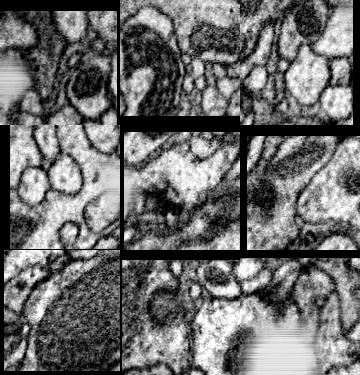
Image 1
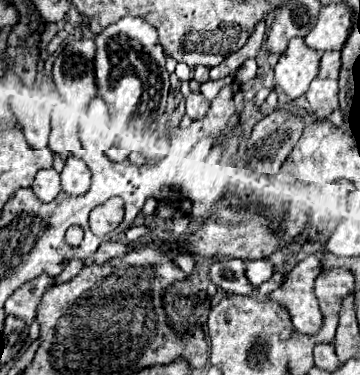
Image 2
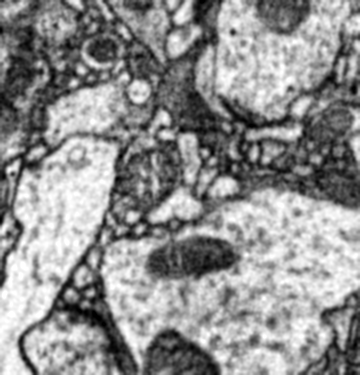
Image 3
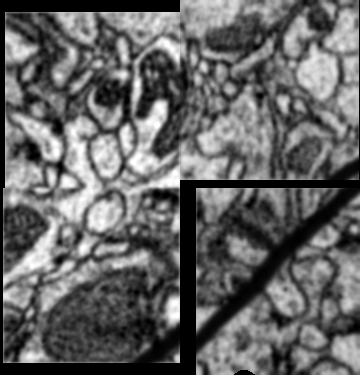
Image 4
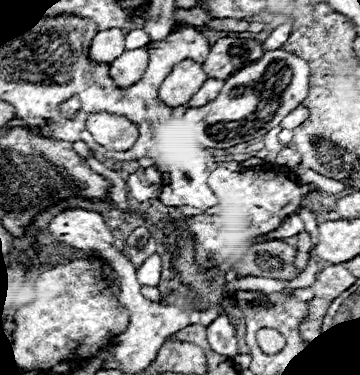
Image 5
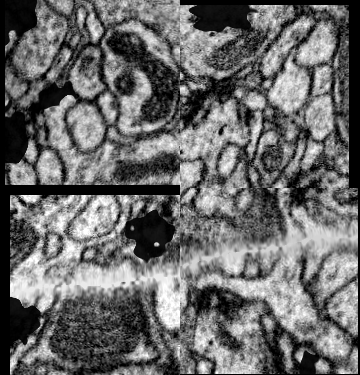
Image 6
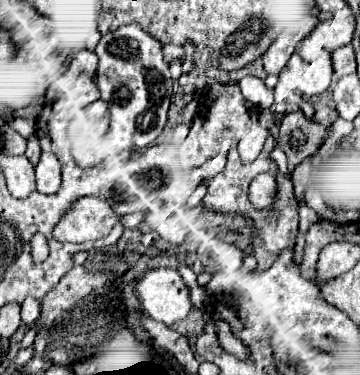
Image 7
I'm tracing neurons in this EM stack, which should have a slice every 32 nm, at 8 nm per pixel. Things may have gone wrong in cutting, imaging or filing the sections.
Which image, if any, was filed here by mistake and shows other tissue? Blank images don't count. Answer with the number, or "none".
3

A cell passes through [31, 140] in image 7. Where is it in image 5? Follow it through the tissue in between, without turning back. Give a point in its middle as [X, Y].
[138, 39]

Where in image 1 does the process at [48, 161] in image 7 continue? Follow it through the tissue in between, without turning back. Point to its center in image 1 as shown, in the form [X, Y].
[65, 177]

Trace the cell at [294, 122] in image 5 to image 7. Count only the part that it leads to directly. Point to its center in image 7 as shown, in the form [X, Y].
[171, 52]

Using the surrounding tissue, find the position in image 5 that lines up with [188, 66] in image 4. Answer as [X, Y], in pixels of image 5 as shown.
[277, 122]

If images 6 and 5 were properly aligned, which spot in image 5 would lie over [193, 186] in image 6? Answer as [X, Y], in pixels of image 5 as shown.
[198, 210]

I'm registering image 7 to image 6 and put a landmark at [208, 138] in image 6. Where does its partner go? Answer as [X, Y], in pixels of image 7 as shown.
[215, 139]

